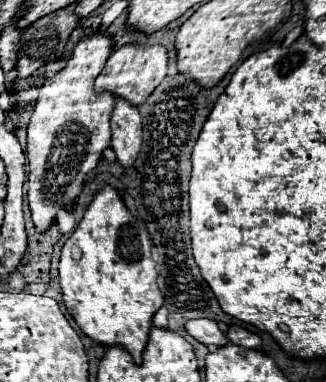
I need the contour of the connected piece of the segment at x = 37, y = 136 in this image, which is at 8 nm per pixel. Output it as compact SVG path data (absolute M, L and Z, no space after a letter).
M95 31L75 43L67 65L45 79L39 87L31 121L27 125L27 161L29 161L29 207L37 231L45 231L57 217L59 207L75 203L83 187L83 177L97 165L103 149L111 141L109 117L115 97L93 89L95 75L111 55L113 39L105 31Z

